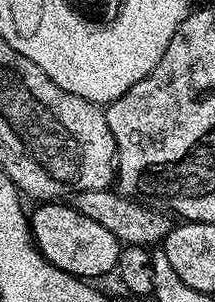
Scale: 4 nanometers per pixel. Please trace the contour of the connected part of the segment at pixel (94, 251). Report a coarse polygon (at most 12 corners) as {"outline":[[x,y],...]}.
{"outline":[[39,203],[31,234],[53,267],[103,277],[121,242],[71,203]]}

